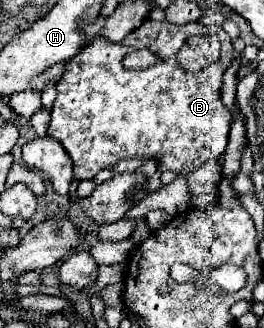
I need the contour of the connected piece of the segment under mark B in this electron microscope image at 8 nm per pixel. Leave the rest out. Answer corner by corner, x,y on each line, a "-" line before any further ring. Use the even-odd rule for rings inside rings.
147,19
141,27
135,29
123,43
111,43
107,37
95,37
87,43
75,57
71,57
65,65
63,79
57,83
57,99
51,109
51,123
47,129
49,137
55,137
75,165
75,179
93,179
101,169
113,167
125,157
149,157
155,159
163,171
177,171
177,173
191,173
207,161
219,161
229,139
231,129
231,115
229,109
221,101
221,85
223,73
233,59
233,47
229,35
223,31
219,33
221,43
221,57
211,63
207,69
199,73
189,73
177,67
177,53
179,49
195,35
211,33
207,25
195,21
185,25
175,25
169,21
153,21
-
151,47
157,51
163,61
143,69
143,71
127,71
121,65
121,59
127,51

